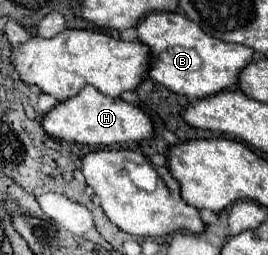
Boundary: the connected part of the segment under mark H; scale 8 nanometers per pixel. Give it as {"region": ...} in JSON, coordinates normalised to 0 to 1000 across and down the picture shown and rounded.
{"region":[[[340,333],[302,349],[295,373],[205,412],[205,427],[160,459],[160,498],[205,545],[317,569],[437,569],[466,553],[541,553],[571,537],[571,475],[549,443],[444,380],[399,380],[369,365]]]}

